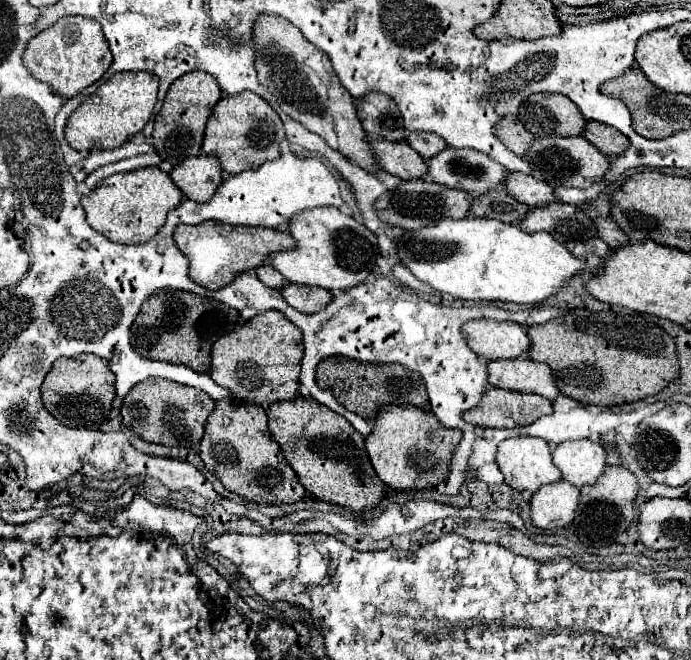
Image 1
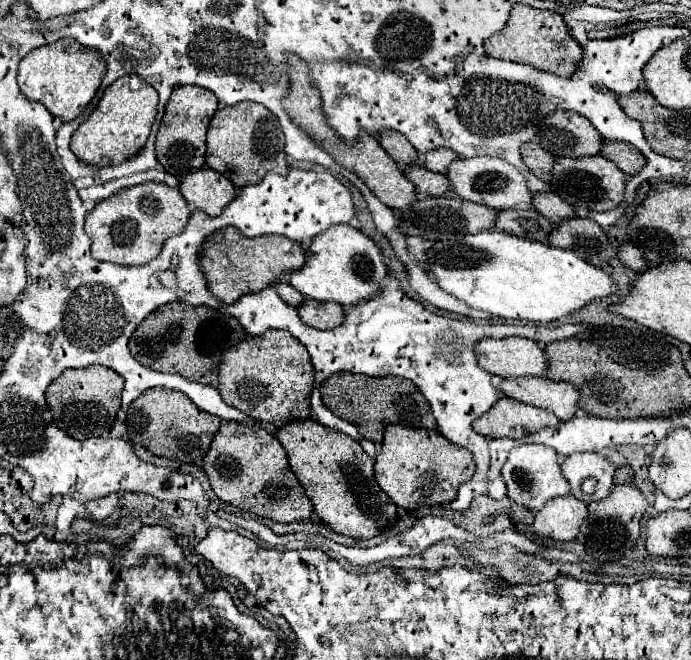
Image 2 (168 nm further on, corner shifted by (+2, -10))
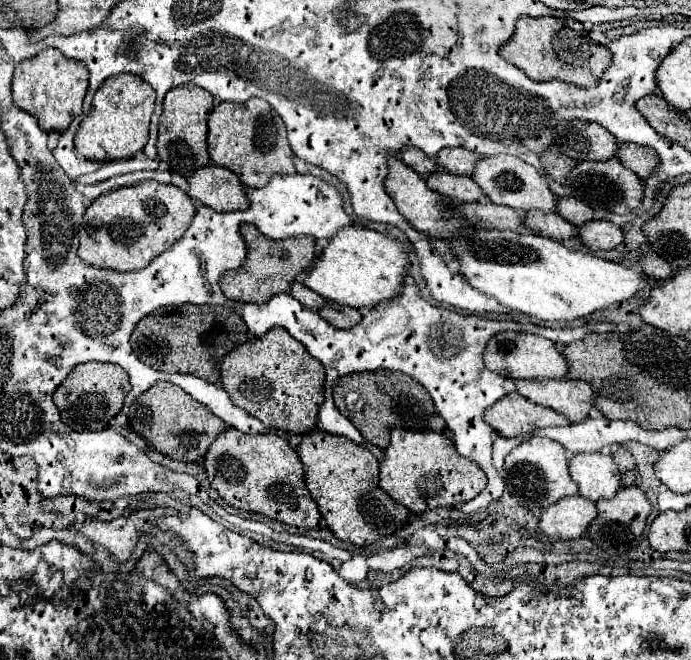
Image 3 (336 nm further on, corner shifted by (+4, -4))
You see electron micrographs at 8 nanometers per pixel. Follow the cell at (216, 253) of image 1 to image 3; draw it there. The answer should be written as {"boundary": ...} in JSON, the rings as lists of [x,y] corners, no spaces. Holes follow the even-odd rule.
{"boundary":[[[243,224],[241,234],[243,234],[247,250],[249,250],[247,260],[237,272],[225,272],[219,280],[221,290],[229,300],[265,304],[271,296],[289,292],[291,284],[299,276],[303,276],[315,260],[315,238],[311,238],[311,236],[299,236],[299,238],[287,238],[287,240],[273,242],[251,224]]]}

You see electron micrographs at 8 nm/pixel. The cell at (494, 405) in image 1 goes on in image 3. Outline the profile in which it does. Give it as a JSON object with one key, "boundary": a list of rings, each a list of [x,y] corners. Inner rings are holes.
{"boundary":[[[519,392],[507,394],[485,412],[485,422],[491,424],[501,436],[529,436],[533,430],[549,426],[567,426],[569,420],[541,404],[533,404]]]}

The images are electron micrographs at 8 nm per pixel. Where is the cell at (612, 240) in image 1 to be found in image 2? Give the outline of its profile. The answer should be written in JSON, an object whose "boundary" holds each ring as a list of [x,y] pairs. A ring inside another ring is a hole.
{"boundary":[[[625,242],[625,244],[619,246],[617,258],[619,258],[629,270],[633,270],[633,272],[643,272],[643,270],[647,268],[647,262],[645,262],[641,250],[635,248],[635,246],[629,244],[629,242]]]}

